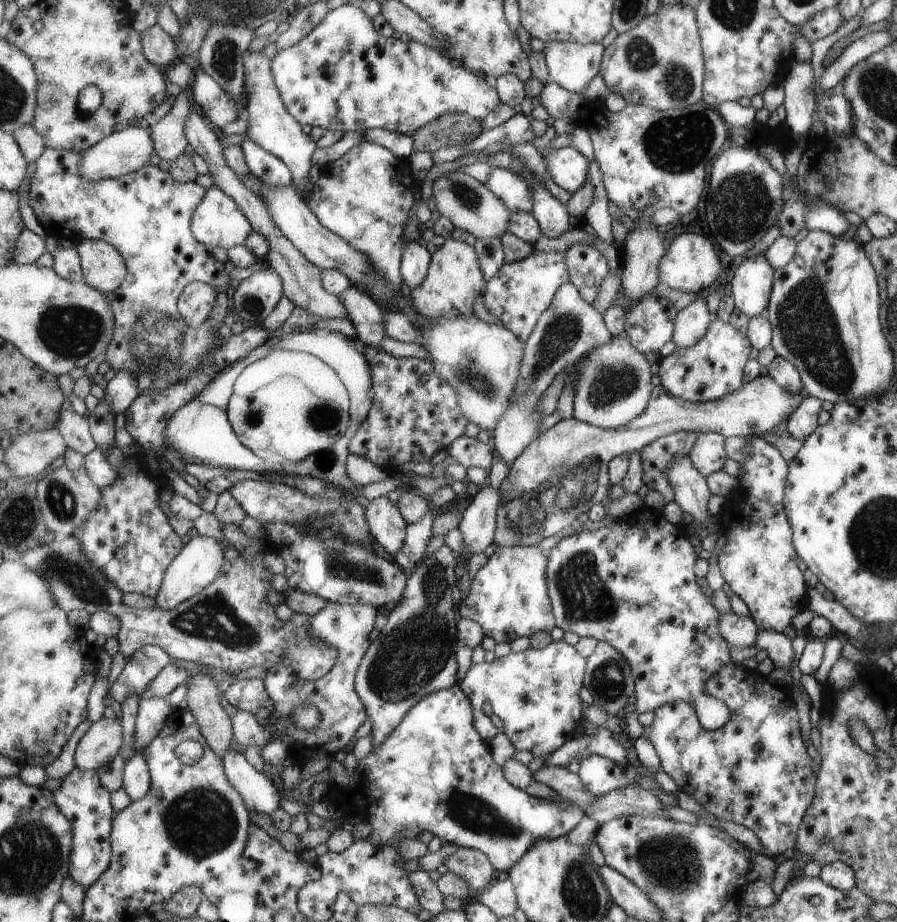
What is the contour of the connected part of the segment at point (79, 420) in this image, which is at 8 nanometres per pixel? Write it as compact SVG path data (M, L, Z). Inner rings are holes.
M63 410L56 427L66 439L67 445L79 454L87 456L97 448L90 428L89 418L73 410Z

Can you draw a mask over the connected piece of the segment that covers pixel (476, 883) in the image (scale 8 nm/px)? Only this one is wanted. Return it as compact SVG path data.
M458 847L443 860L443 865L455 876L461 876L474 892L482 891L493 881L494 868L487 856L479 850Z

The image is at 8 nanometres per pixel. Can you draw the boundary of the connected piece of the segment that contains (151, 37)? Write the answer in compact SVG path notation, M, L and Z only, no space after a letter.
M157 23L140 34L143 38L143 55L149 62L160 66L161 69L166 69L177 62L179 58L177 46L171 36L166 34Z

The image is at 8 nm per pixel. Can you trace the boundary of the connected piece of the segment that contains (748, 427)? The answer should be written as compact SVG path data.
M768 374L766 376L755 376L753 380L746 382L746 384L741 386L739 390L735 390L735 392L731 392L730 394L725 394L722 398L704 402L683 401L681 398L667 394L667 391L665 391L659 385L655 386L654 391L650 394L650 401L649 405L646 407L646 410L643 410L643 413L639 414L637 418L633 418L633 420L629 420L629 422L624 422L624 425L617 426L617 428L601 429L583 422L578 422L572 417L561 419L560 422L555 424L555 426L551 426L549 430L545 430L543 434L539 434L539 436L537 436L537 438L535 438L531 444L527 444L527 448L525 448L525 450L510 463L509 474L507 474L507 476L505 476L505 480L499 484L501 487L500 490L502 500L496 512L496 526L494 531L494 539L491 542L491 545L494 545L495 549L513 546L539 546L539 542L541 542L544 538L551 536L563 528L573 524L573 520L575 518L577 519L580 515L583 515L584 513L586 514L591 509L591 506L594 506L597 502L601 502L601 500L603 500L603 496L605 496L605 492L607 491L607 486L609 484L609 463L615 456L621 454L629 455L631 452L637 452L637 450L641 450L643 446L650 445L650 443L655 441L657 438L678 431L695 433L711 432L721 434L723 437L752 436L761 435L763 432L773 432L774 427L777 426L777 424L781 424L781 422L786 421L789 414L791 414L791 412L793 412L793 410L795 410L795 408L797 408L797 406L799 406L799 404L801 404L801 402L808 397L809 396L803 391L799 392L799 394L789 394L785 388L780 386L778 379L772 378L771 375Z

